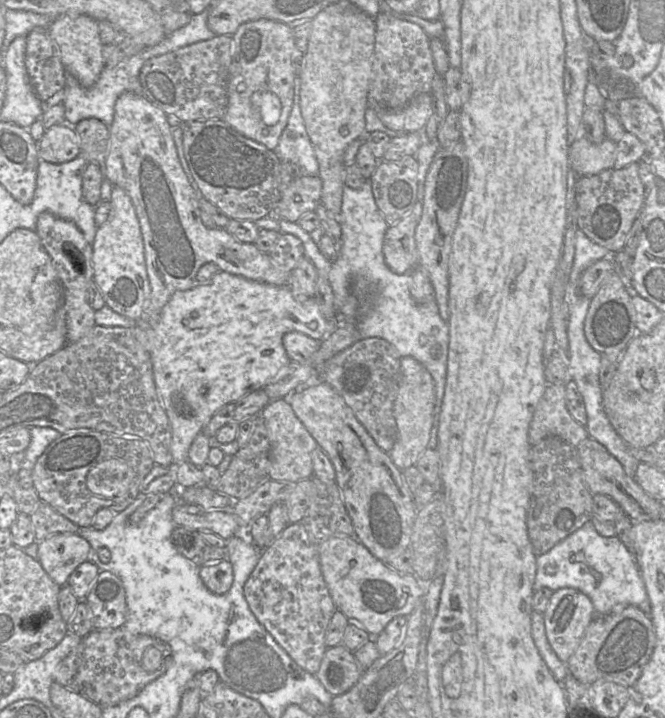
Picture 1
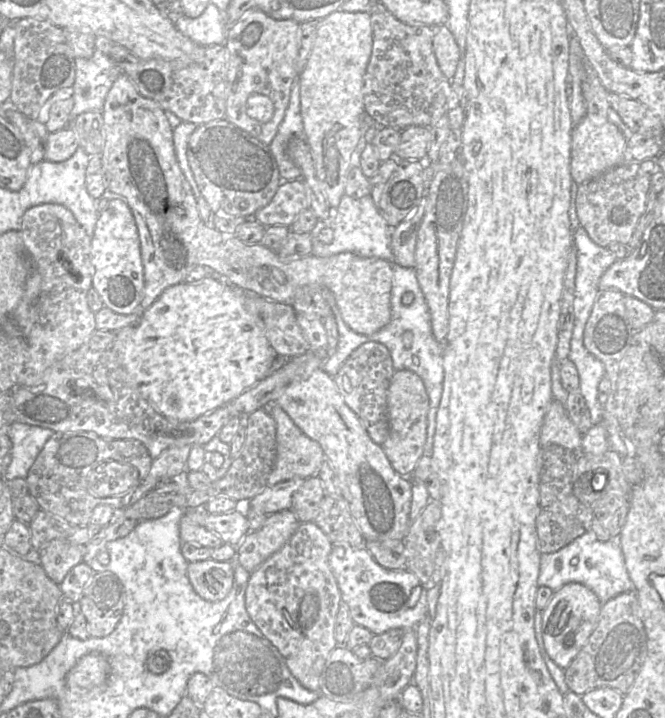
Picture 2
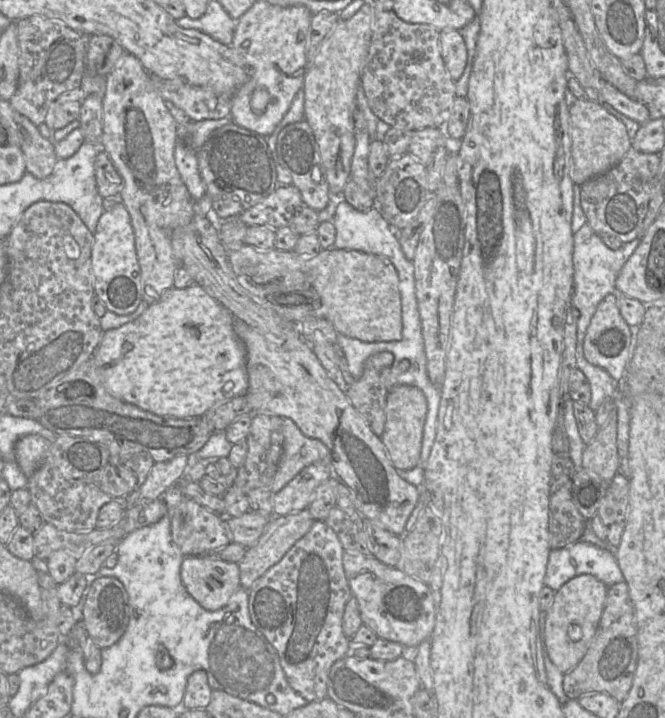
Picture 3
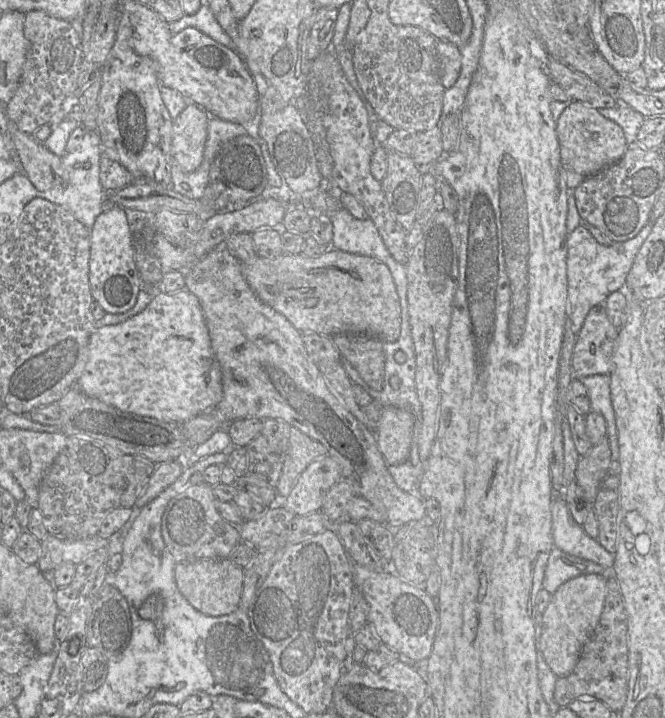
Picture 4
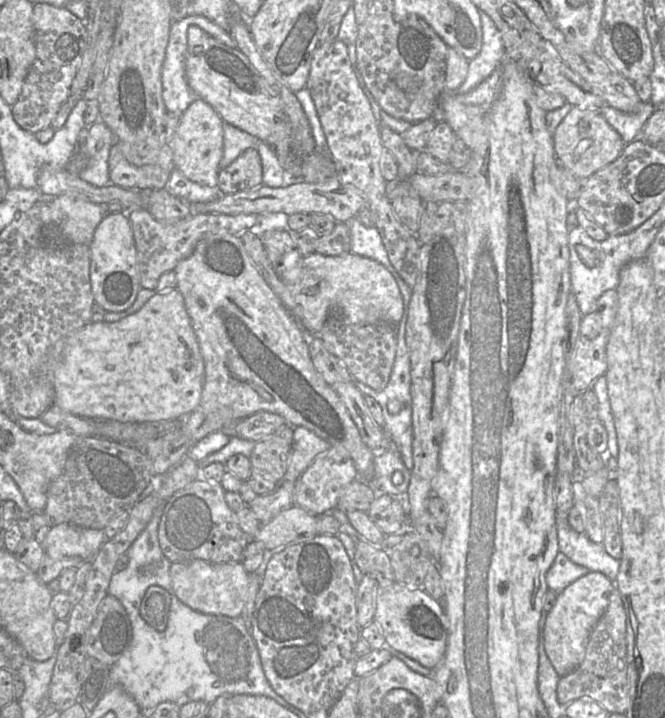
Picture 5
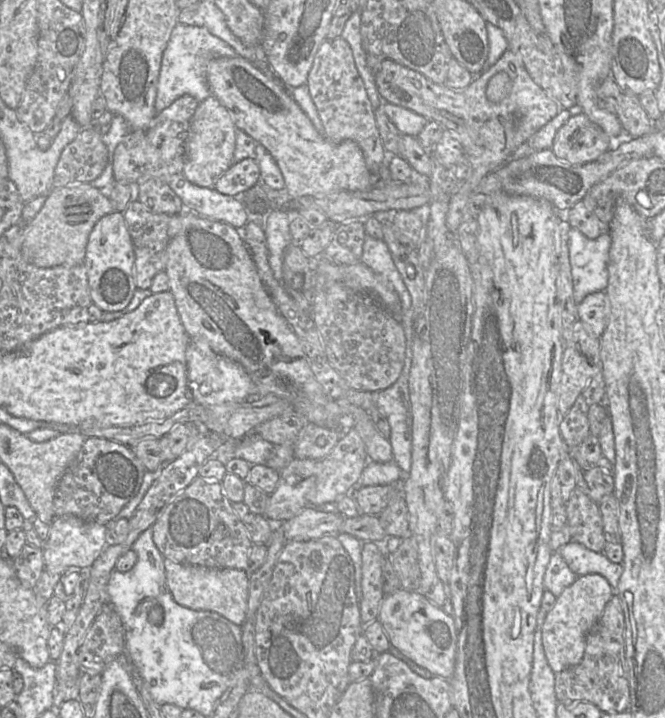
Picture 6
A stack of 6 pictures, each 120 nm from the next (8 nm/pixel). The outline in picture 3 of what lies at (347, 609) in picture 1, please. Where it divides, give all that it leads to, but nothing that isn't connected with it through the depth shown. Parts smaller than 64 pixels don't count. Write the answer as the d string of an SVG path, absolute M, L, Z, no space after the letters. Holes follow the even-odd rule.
M344 551L342 564L352 596L357 600L362 623L378 638L399 643L405 649L416 649L422 641L430 639L435 624L435 607L426 583L381 563L372 555Z

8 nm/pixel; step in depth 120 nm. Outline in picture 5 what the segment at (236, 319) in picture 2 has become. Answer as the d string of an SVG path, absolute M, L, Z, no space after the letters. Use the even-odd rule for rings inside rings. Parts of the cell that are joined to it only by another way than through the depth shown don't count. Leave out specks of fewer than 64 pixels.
M178 289L156 292L138 311L115 322L90 322L71 333L54 372L54 403L85 418L123 423L185 419L199 405L205 366L183 295Z

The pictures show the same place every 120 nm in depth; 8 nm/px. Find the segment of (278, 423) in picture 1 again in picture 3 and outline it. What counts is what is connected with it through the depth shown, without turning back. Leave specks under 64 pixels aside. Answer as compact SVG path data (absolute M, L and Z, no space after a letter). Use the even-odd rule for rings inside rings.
M283 418L283 454L274 477L271 492L283 489L305 467L329 461L329 451L324 443L305 436L289 418Z

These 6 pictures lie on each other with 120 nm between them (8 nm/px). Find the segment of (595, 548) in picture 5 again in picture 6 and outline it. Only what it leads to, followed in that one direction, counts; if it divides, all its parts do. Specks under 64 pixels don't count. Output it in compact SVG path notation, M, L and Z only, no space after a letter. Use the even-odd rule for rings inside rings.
M575 541L562 546L557 552L576 575L600 574L614 589L617 588L623 573L622 563L614 563L603 552L594 552Z

